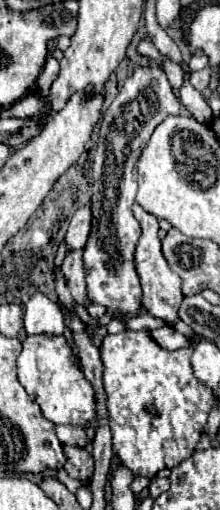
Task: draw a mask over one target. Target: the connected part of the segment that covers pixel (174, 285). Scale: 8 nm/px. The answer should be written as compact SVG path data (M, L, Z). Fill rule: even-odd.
M134 203L132 207L134 217L138 219L140 227L142 227L142 237L136 245L136 269L140 275L140 285L144 291L144 299L142 299L142 307L156 319L162 319L166 325L174 327L174 323L178 321L178 307L184 299L182 291L180 291L180 277L168 267L168 261L162 255L162 245L160 245L160 237L158 237L158 219L144 211L138 203Z

